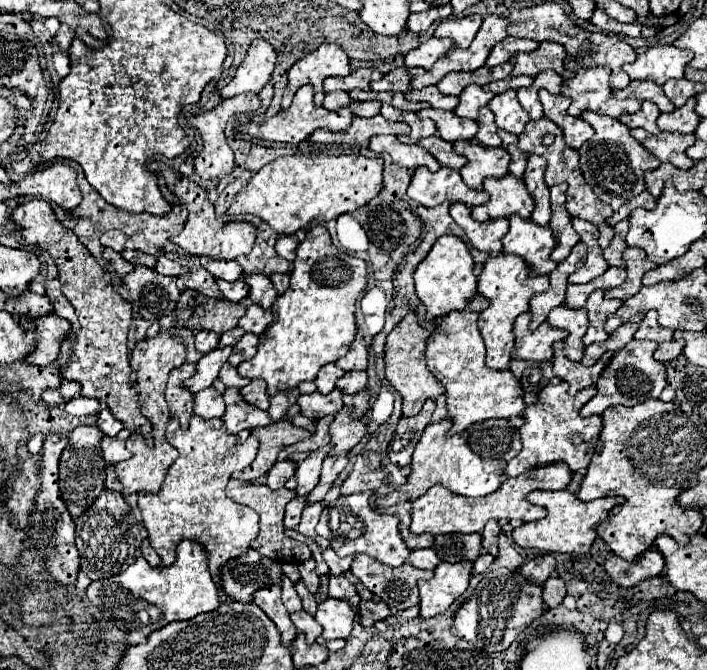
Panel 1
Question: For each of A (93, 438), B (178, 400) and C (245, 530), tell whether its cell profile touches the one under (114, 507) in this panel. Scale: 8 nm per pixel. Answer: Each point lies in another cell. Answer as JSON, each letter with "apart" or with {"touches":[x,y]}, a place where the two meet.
{"A":{"touches":[90,505]},"B":"apart","C":{"touches":[143,522]}}

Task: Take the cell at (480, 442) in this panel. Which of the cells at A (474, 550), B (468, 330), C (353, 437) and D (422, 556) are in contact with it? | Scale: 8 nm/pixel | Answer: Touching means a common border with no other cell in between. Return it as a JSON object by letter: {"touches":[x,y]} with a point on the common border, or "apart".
{"A":"apart","B":{"touches":[450,427]},"C":"apart","D":"apart"}

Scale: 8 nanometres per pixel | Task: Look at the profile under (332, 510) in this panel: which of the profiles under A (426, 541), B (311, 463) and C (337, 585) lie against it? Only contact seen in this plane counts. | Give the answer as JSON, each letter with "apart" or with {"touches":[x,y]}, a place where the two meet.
{"A":{"touches":[404,541]},"B":"apart","C":"apart"}

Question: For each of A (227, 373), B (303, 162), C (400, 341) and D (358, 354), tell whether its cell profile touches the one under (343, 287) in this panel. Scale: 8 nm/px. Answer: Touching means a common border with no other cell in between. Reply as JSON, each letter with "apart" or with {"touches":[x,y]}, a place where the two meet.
{"A":{"touches":[240,374]},"B":{"touches":[313,224]},"C":"apart","D":{"touches":[349,348]}}

